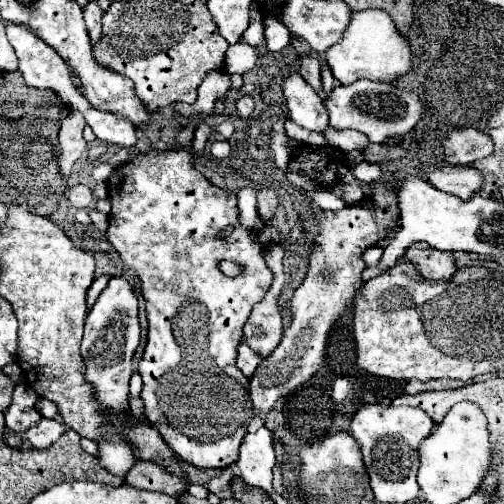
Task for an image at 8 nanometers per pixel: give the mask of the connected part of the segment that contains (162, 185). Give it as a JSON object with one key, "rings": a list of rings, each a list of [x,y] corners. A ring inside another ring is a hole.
{"rings":[[[149,151],[145,155],[141,155],[137,159],[137,163],[125,163],[121,167],[115,169],[115,173],[111,175],[111,179],[107,181],[109,185],[109,197],[111,197],[111,213],[109,213],[109,229],[107,229],[107,239],[109,243],[117,249],[117,253],[121,255],[121,261],[125,263],[127,269],[137,271],[139,281],[141,281],[141,289],[143,289],[143,297],[147,301],[147,319],[149,319],[149,335],[147,335],[147,347],[145,347],[145,355],[139,361],[139,373],[143,377],[143,391],[141,391],[141,399],[145,403],[145,415],[149,419],[149,423],[153,427],[157,427],[157,431],[163,435],[163,439],[167,439],[167,445],[187,463],[199,467],[199,469],[225,469],[231,463],[237,461],[239,457],[239,445],[247,433],[247,427],[253,419],[251,413],[251,395],[249,395],[249,379],[237,369],[235,365],[235,357],[237,357],[237,345],[239,339],[243,337],[243,325],[247,321],[247,317],[251,315],[251,309],[257,301],[263,299],[265,291],[269,289],[271,281],[273,281],[273,273],[267,269],[265,259],[263,259],[263,251],[267,247],[263,247],[261,243],[255,241],[255,231],[243,229],[237,219],[237,197],[229,191],[223,191],[215,185],[211,185],[203,173],[199,173],[193,167],[193,155],[189,151]],[[233,227],[233,231],[227,237],[219,237],[223,229]],[[223,259],[231,259],[237,261],[245,267],[243,275],[237,277],[227,277],[225,273],[221,273],[219,269],[219,261]]]}

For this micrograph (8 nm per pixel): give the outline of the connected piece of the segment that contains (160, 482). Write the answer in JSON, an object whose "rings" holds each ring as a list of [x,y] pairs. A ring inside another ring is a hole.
{"rings":[[[147,461],[135,463],[135,467],[127,471],[125,483],[131,487],[147,489],[147,491],[159,491],[171,497],[177,497],[187,489],[187,483],[181,477],[169,475],[163,467],[155,463],[147,463]]]}

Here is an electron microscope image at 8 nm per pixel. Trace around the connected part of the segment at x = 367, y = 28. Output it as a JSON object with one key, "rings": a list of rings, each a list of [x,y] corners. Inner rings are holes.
{"rings":[[[363,9],[351,11],[347,33],[343,33],[343,39],[335,43],[335,47],[331,47],[325,57],[341,85],[349,85],[357,79],[395,83],[399,77],[411,71],[413,51],[409,39],[397,31],[393,19],[383,9]]]}

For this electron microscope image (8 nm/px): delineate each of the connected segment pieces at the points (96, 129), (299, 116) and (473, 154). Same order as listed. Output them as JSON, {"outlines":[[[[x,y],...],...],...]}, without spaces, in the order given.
{"outlines":[[[[91,105],[83,107],[83,117],[87,121],[87,125],[93,129],[93,133],[97,135],[97,139],[105,141],[105,143],[113,143],[113,145],[121,145],[121,147],[129,147],[131,157],[129,161],[133,161],[137,157],[137,129],[127,121],[127,119],[117,119],[111,113],[105,111],[97,111]]],[[[291,73],[283,85],[283,95],[287,99],[289,105],[289,117],[309,129],[309,131],[323,131],[329,125],[327,119],[327,111],[323,107],[323,99],[319,97],[319,93],[309,87],[309,83],[299,75],[299,73]]],[[[471,127],[449,131],[441,143],[449,165],[471,165],[473,161],[493,153],[491,137]]]]}

